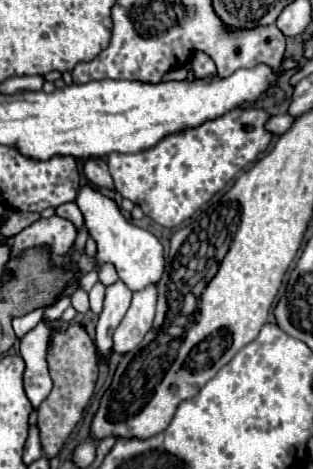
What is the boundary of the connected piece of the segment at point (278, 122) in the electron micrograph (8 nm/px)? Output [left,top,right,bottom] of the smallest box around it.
[265,114,295,136]

